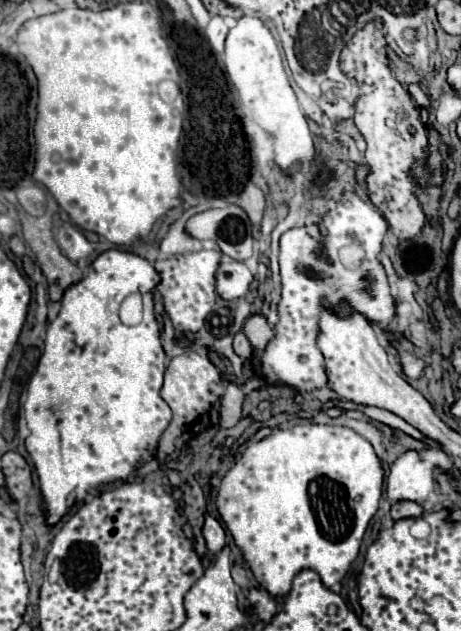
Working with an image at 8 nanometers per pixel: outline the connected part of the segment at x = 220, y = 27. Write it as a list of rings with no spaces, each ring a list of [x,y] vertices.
[[[211,16],[211,22],[207,26],[207,38],[209,38],[209,44],[213,46],[213,50],[223,52],[227,32],[229,32],[227,22],[221,16]]]

